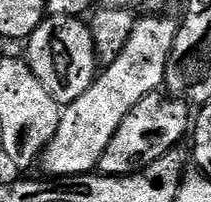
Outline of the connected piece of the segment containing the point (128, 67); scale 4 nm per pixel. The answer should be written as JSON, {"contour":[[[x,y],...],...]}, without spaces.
{"contour":[[[140,17],[135,23],[133,33],[129,36],[129,41],[125,44],[125,49],[121,51],[121,56],[117,56],[117,60],[113,60],[113,64],[109,64],[106,68],[98,71],[96,80],[89,88],[85,88],[85,92],[81,92],[81,96],[77,96],[77,100],[66,103],[62,107],[59,115],[59,123],[57,124],[57,132],[53,136],[53,140],[49,140],[46,150],[43,152],[41,159],[41,167],[43,166],[44,175],[51,178],[68,178],[74,174],[90,174],[98,167],[101,156],[105,156],[105,148],[109,148],[109,140],[113,140],[113,136],[117,132],[117,128],[121,128],[121,120],[125,120],[125,116],[129,116],[129,112],[133,112],[133,108],[137,104],[141,104],[141,100],[145,100],[145,96],[156,93],[167,81],[167,61],[171,55],[171,49],[173,48],[173,40],[177,36],[179,31],[179,22],[176,19],[171,18],[143,18]]]}

